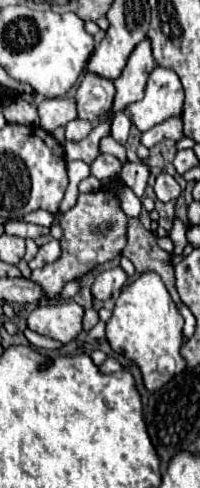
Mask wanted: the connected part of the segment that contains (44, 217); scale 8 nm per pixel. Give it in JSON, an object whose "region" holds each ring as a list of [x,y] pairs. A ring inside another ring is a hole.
{"region":[[[34,211],[26,217],[22,217],[22,221],[30,221],[30,223],[36,223],[36,225],[44,225],[44,227],[50,227],[52,221],[54,221],[54,215],[50,215],[48,211]]]}

